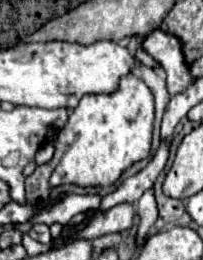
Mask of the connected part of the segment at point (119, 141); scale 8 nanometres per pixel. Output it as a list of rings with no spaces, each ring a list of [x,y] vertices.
[[[133,74],[123,76],[119,88],[113,94],[83,96],[79,106],[71,110],[69,120],[59,134],[53,160],[43,166],[37,166],[35,172],[29,178],[25,178],[27,202],[31,206],[37,206],[41,198],[45,198],[41,186],[47,182],[47,174],[49,174],[49,190],[53,190],[59,184],[75,184],[81,188],[89,186],[109,188],[131,164],[135,164],[137,160],[145,160],[151,154],[154,118],[153,94],[145,86],[145,82]]]

